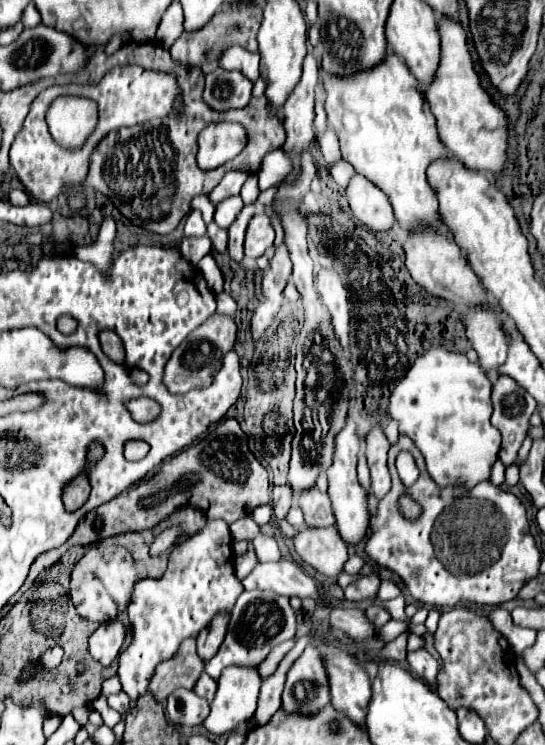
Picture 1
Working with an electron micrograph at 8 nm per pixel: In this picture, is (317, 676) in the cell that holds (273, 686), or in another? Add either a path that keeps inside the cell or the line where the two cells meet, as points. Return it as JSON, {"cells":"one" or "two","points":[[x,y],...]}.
{"cells":"two","points":[[282,708],[282,694],[284,691],[287,673],[289,672],[290,666],[303,654],[303,651],[311,643],[313,643]]}

